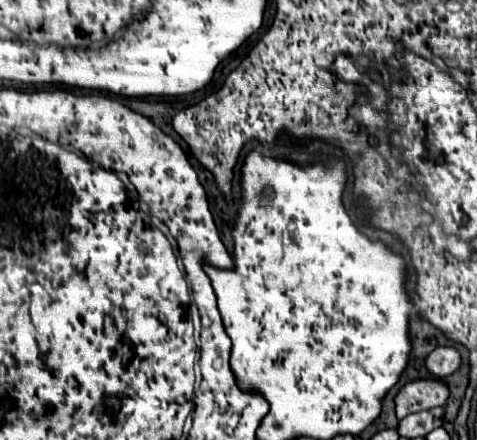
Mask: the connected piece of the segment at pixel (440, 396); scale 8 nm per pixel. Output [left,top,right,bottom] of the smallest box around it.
[396,378,450,420]

